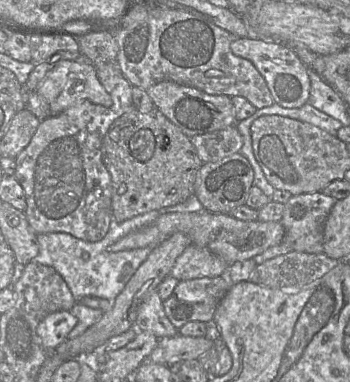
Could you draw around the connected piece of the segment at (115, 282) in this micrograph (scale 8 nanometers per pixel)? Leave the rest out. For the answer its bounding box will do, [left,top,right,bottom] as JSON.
[36,194,203,340]

